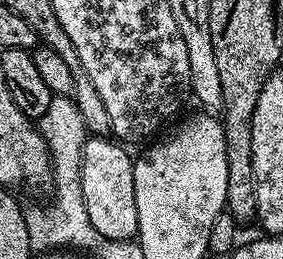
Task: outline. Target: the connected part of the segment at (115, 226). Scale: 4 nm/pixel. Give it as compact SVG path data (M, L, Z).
M88 137L83 143L81 153L81 193L85 201L85 213L89 213L89 225L97 229L102 239L112 239L114 243L131 241L139 234L137 221L137 193L133 193L133 162L132 152L122 142L111 137Z

